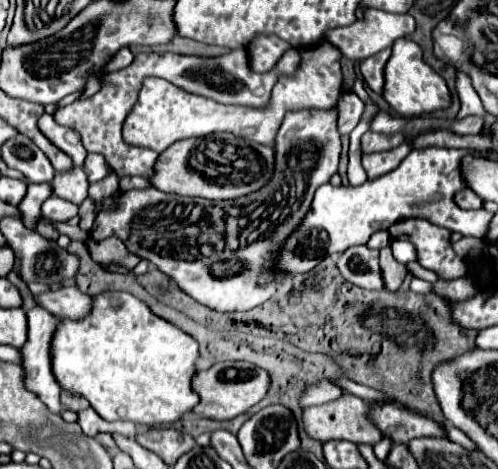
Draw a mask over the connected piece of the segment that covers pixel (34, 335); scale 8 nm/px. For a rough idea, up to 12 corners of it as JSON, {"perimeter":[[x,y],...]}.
{"perimeter":[[34,306],[20,348],[24,386],[54,414],[60,388],[50,372],[56,316]]}

